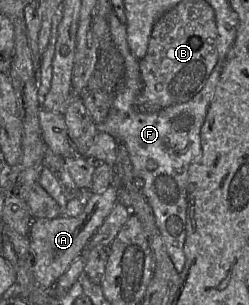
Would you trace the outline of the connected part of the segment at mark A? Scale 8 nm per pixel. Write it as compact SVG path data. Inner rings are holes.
M115 184L100 193L82 192L83 211L75 217L59 215L53 219L33 219L29 228L30 247L34 257L33 272L38 285L49 289L62 276L88 246L92 236L103 224L116 202L118 192Z

